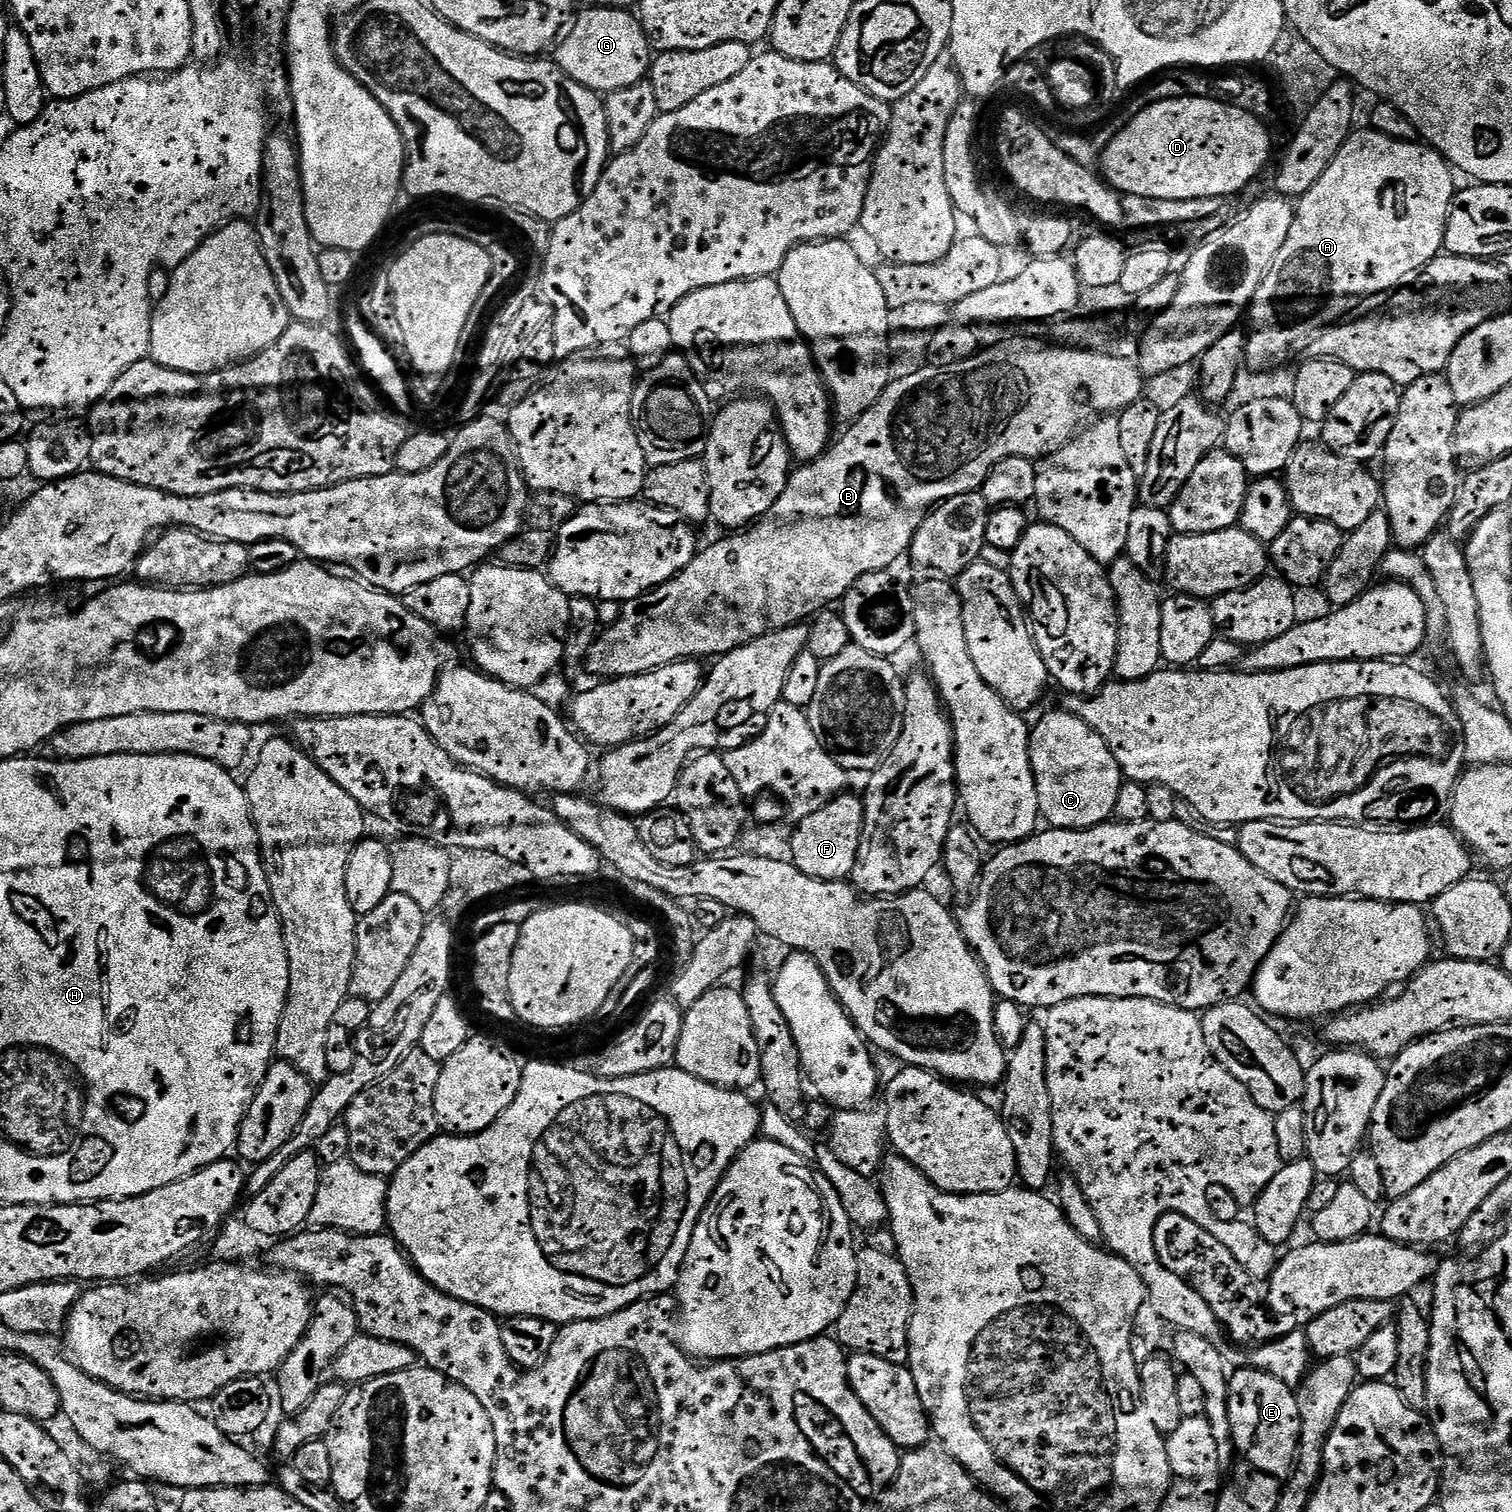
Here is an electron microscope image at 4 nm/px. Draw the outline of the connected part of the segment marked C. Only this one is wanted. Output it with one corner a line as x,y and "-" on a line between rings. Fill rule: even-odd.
1057,710
1048,712
1037,724
1033,723
1028,738
1032,773
1036,779
1040,814
1053,828
1093,828
1095,824
1105,823
1115,813
1118,790
1122,783
1122,773
1110,746
1106,746
1099,734
1082,718
1073,712

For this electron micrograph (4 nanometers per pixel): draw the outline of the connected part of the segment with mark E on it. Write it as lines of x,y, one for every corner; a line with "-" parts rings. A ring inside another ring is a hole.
1241,1367
1231,1373
1228,1381
1228,1405
1230,1406
1232,1443
1235,1451
1239,1455
1241,1452
1252,1463
1249,1465
1257,1472
1265,1472
1267,1476
1277,1478
1291,1476
1300,1451
1300,1411
1294,1388
1260,1369

